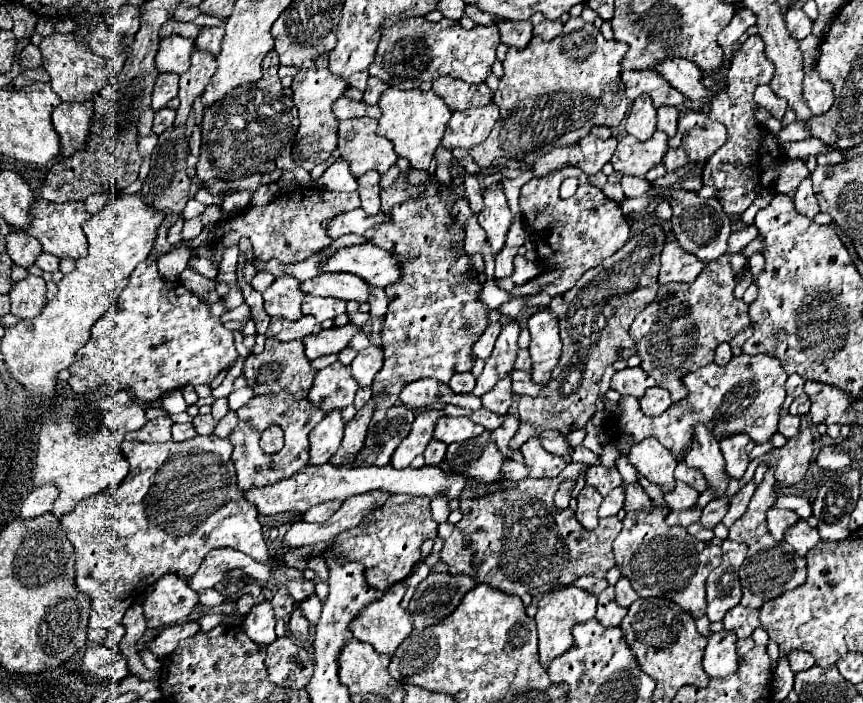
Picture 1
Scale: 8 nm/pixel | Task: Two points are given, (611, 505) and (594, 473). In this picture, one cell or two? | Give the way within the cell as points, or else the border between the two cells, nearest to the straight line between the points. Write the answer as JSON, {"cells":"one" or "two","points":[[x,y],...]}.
{"cells":"two","points":[[604,497],[608,496],[609,492],[611,492],[613,488],[619,487],[623,484]]}

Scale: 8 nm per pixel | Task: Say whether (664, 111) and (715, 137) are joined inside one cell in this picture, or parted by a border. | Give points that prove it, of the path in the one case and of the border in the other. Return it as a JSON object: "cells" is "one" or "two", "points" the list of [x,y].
{"cells":"two","points":[[668,137],[673,137],[677,133],[679,114],[681,110]]}

